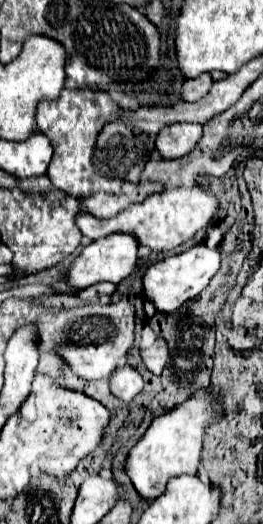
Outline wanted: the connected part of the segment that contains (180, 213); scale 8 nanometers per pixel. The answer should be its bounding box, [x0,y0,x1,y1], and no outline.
[75,184,219,252]

